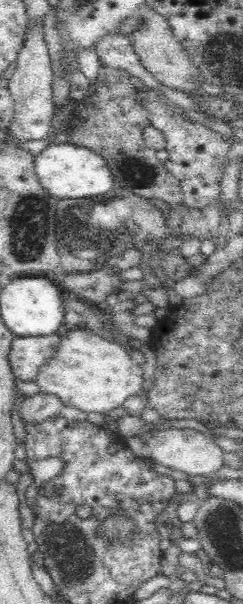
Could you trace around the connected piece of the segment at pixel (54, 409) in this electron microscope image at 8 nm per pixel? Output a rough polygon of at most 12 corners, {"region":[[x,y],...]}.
{"region":[[40,392],[25,396],[19,416],[25,426],[59,414],[59,397]]}

